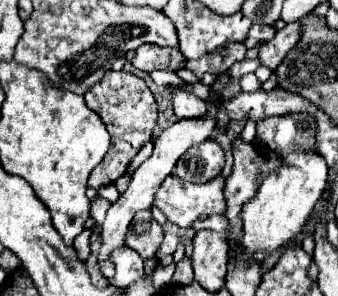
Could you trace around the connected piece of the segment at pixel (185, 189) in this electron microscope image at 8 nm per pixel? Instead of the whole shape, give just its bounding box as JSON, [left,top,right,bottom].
[152,174,226,228]

